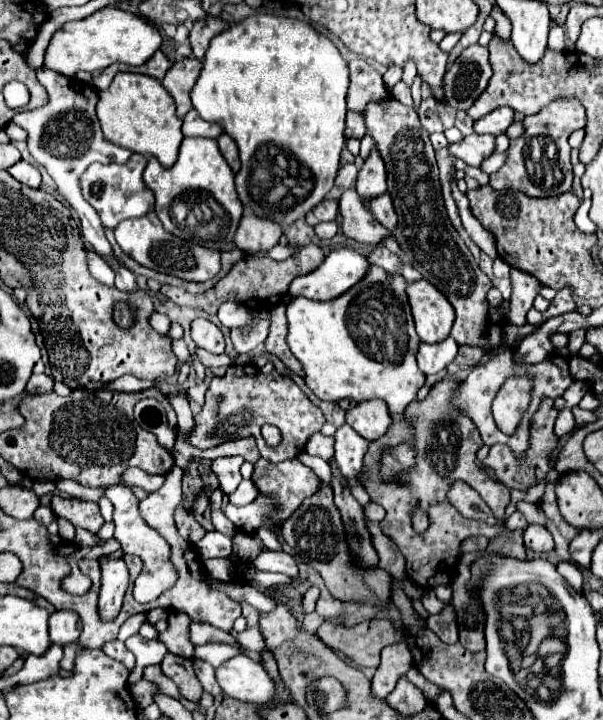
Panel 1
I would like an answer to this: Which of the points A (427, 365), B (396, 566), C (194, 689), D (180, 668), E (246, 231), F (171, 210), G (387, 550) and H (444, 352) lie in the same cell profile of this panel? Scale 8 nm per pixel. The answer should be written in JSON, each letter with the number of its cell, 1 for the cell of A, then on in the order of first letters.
{"A":1,"B":2,"C":3,"D":3,"E":4,"F":5,"G":2,"H":1}

